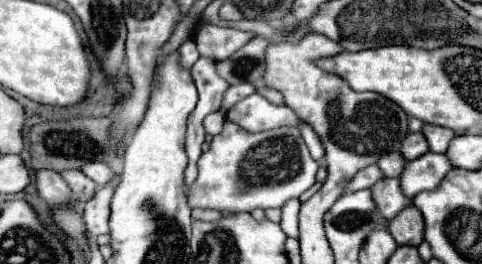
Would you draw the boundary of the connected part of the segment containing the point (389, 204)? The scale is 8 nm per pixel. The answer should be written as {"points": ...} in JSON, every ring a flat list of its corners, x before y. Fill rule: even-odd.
{"points":[[384,178,378,184,374,184,370,190,372,190,374,202,378,204,378,210,388,220,392,220,400,210,412,204,412,200,406,198,400,188,400,178]]}

